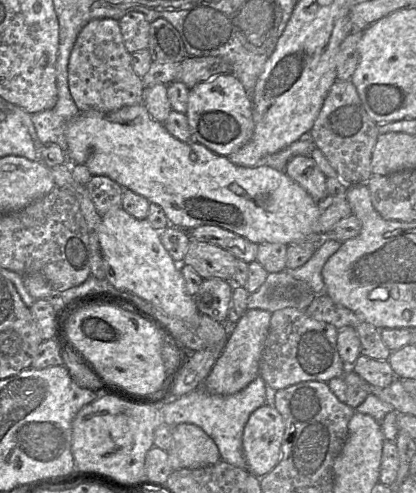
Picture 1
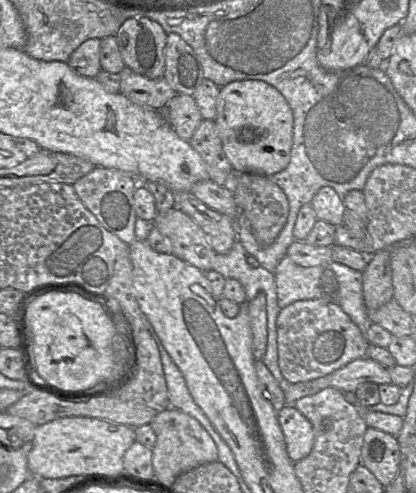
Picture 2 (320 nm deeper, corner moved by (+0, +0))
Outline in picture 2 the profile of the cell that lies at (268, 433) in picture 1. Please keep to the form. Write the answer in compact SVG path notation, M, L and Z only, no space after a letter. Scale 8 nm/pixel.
M286 405L277 413L289 458L298 462L309 455L314 444L310 421L294 405Z

